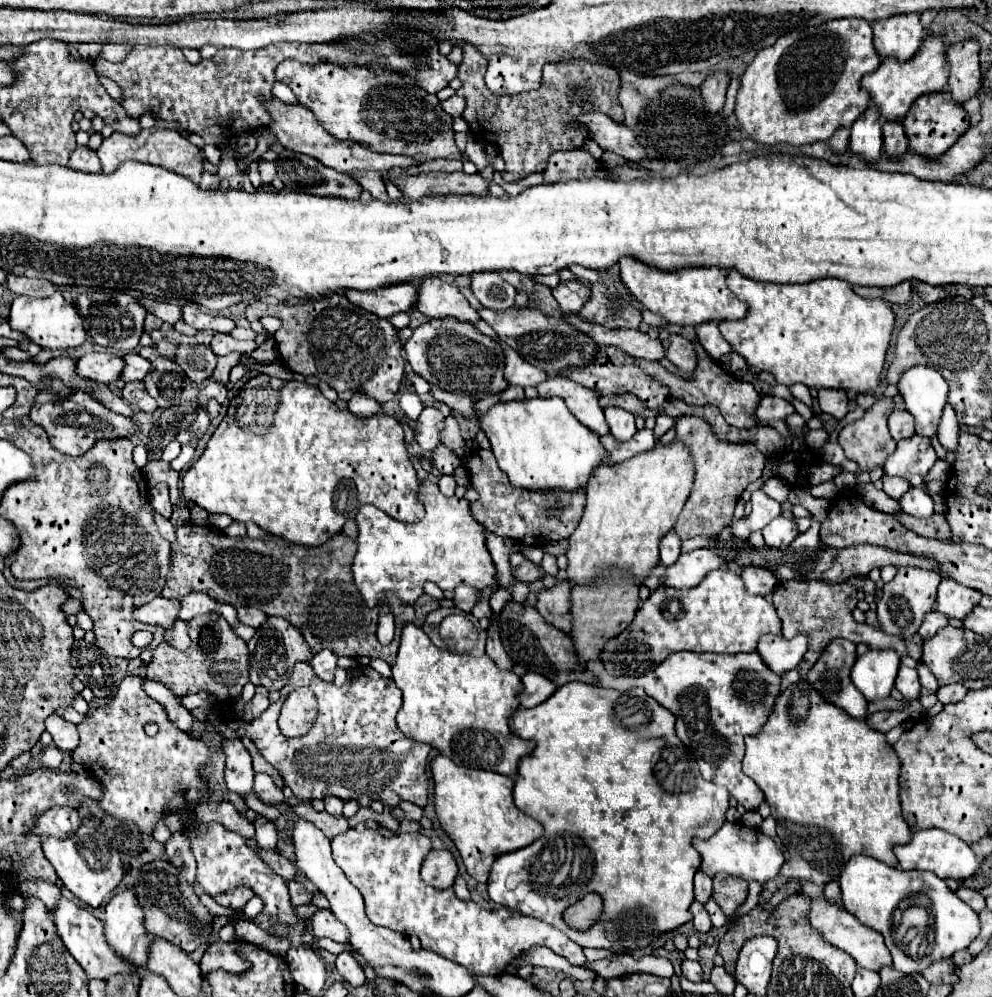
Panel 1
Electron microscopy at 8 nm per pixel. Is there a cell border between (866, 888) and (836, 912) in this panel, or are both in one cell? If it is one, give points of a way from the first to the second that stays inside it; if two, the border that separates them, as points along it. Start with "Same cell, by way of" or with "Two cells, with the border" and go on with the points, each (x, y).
Two cells, with the border (840, 901), (843, 901), (845, 908), (849, 912), (856, 914), (863, 924), (874, 928), (884, 936), (885, 946), (887, 946), (892, 956), (892, 965)

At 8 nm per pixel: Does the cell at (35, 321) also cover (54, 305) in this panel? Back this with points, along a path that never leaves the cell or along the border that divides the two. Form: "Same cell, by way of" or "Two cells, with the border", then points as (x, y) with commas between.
Same cell, by way of (53, 319)

